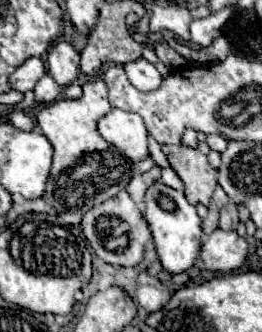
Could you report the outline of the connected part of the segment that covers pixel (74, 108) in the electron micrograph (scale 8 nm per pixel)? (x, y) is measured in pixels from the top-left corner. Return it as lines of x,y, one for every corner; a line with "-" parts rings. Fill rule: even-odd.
92,80
82,86
80,98
64,98
46,104
38,114
38,128
54,146
54,162
50,180
46,184
44,200
56,208
58,214
74,210
88,212
90,208
102,204
104,200
116,196
132,178
134,166
124,154
106,142
98,130
98,118
110,112
108,86
104,80

